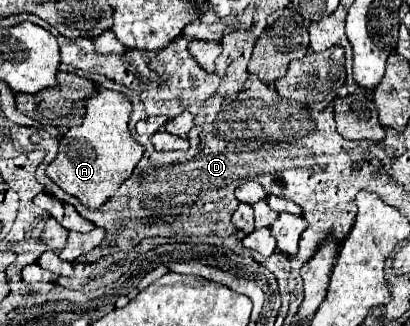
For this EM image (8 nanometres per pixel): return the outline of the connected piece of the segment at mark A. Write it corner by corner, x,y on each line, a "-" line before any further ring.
96,89
88,99
84,99
86,113
78,127
70,127
58,145
56,159
46,167
46,175
66,193
78,197
86,207
96,209
106,199
110,199
120,183
132,175
132,169
140,161
144,149
138,145
130,131
128,119
132,103
118,91

